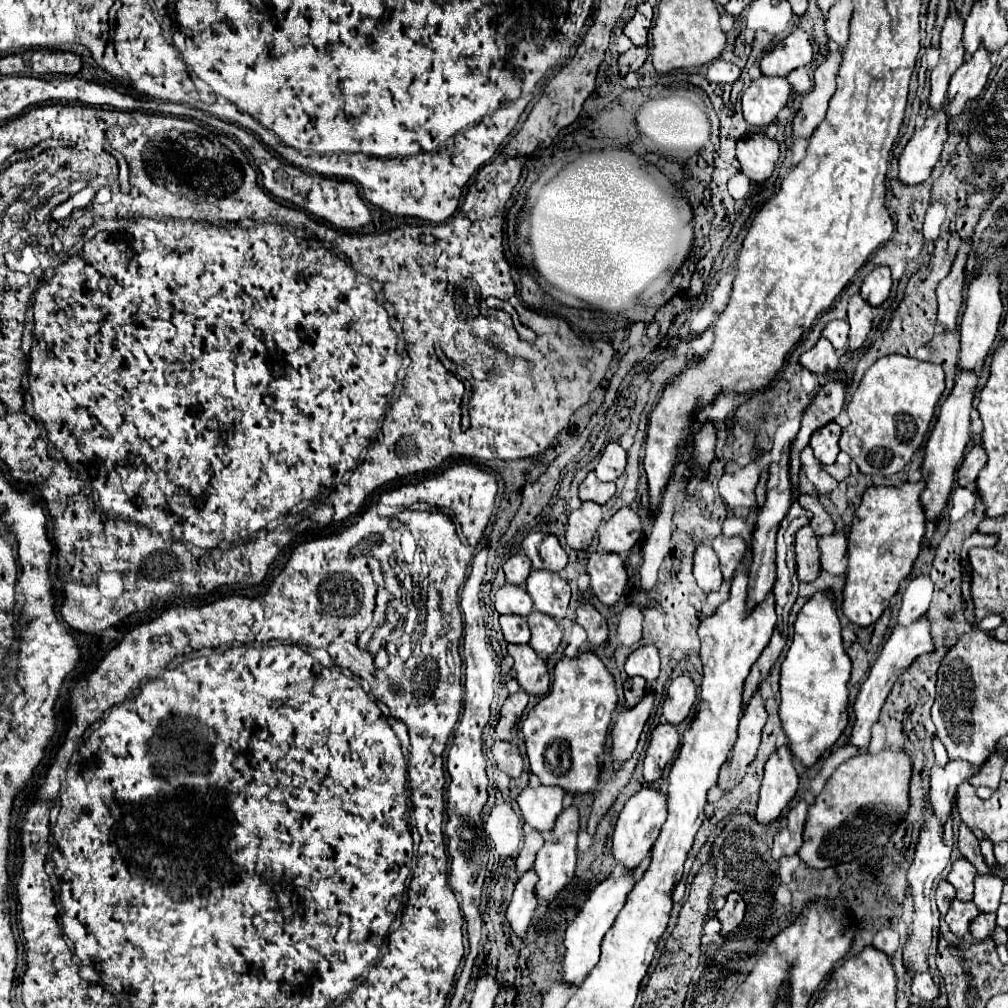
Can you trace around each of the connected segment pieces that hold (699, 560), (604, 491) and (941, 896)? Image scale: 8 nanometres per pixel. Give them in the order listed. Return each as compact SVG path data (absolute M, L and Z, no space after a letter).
M701 543L695 551L695 567L693 575L697 579L697 585L705 591L719 591L723 577L719 571L719 559L715 559L715 551L711 551L709 543Z
M593 471L579 485L581 501L593 501L593 503L603 505L613 497L613 493L615 493L615 483L601 483Z
M945 879L939 881L937 889L935 889L935 901L937 901L937 907L939 907L939 913L945 915L947 909L949 909L949 903L955 899L955 889L951 883L947 883Z

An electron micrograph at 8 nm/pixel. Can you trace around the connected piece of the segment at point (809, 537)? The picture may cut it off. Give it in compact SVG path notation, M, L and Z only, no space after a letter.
M809 525L801 527L801 531L795 535L795 551L797 551L799 581L803 581L803 583L815 581L821 571L821 565L819 565L817 537Z

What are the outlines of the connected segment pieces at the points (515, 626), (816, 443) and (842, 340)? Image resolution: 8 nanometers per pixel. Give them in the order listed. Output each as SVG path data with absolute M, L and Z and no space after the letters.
M503 615L501 629L507 643L527 643L529 641L529 627L527 619L519 615Z
M831 421L827 423L825 427L817 429L813 435L811 435L811 449L815 453L815 459L823 465L833 465L835 459L837 459L837 453L839 453L839 435L841 435L841 427Z
M831 321L823 329L823 337L829 339L835 349L843 349L847 345L847 333L849 333L847 321Z

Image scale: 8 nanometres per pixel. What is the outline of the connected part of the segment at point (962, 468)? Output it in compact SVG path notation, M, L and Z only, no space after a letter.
M981 445L973 447L973 449L965 455L965 459L961 461L961 465L959 465L959 469L957 469L957 483L963 485L963 487L969 485L969 483L973 483L973 481L977 479L979 471L985 467L985 463L987 463L987 453L985 453L985 449L983 449Z

